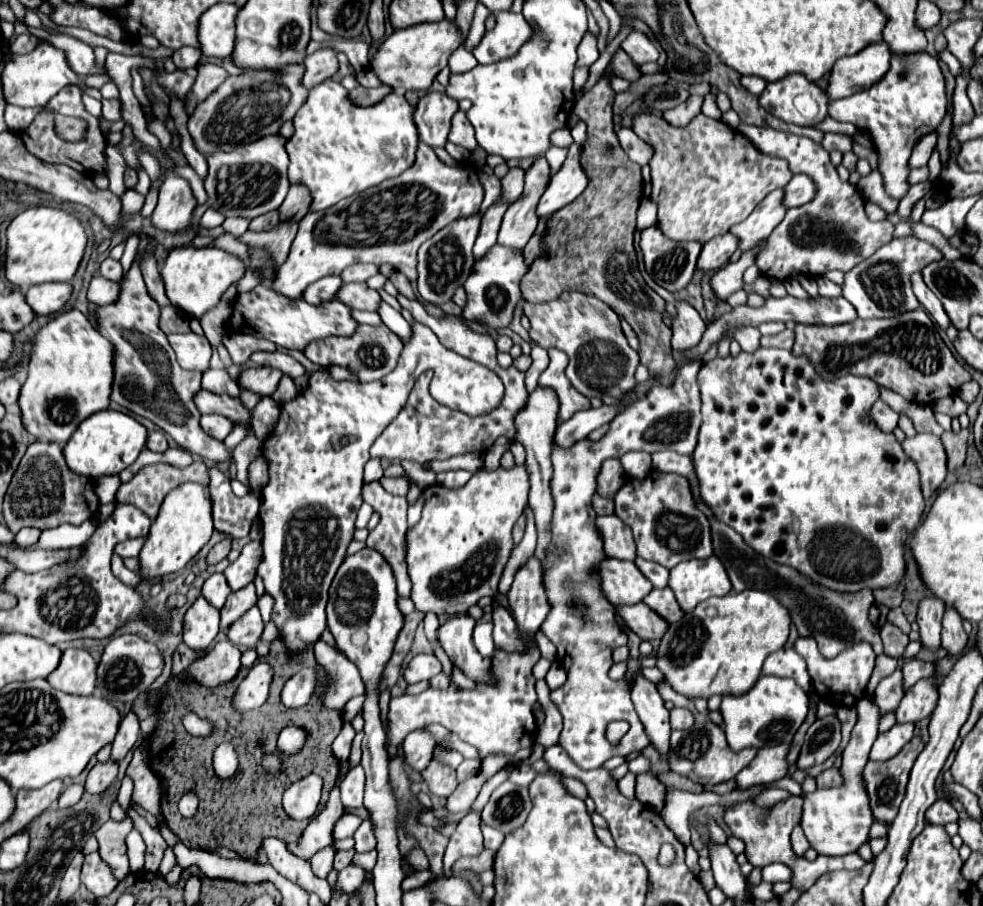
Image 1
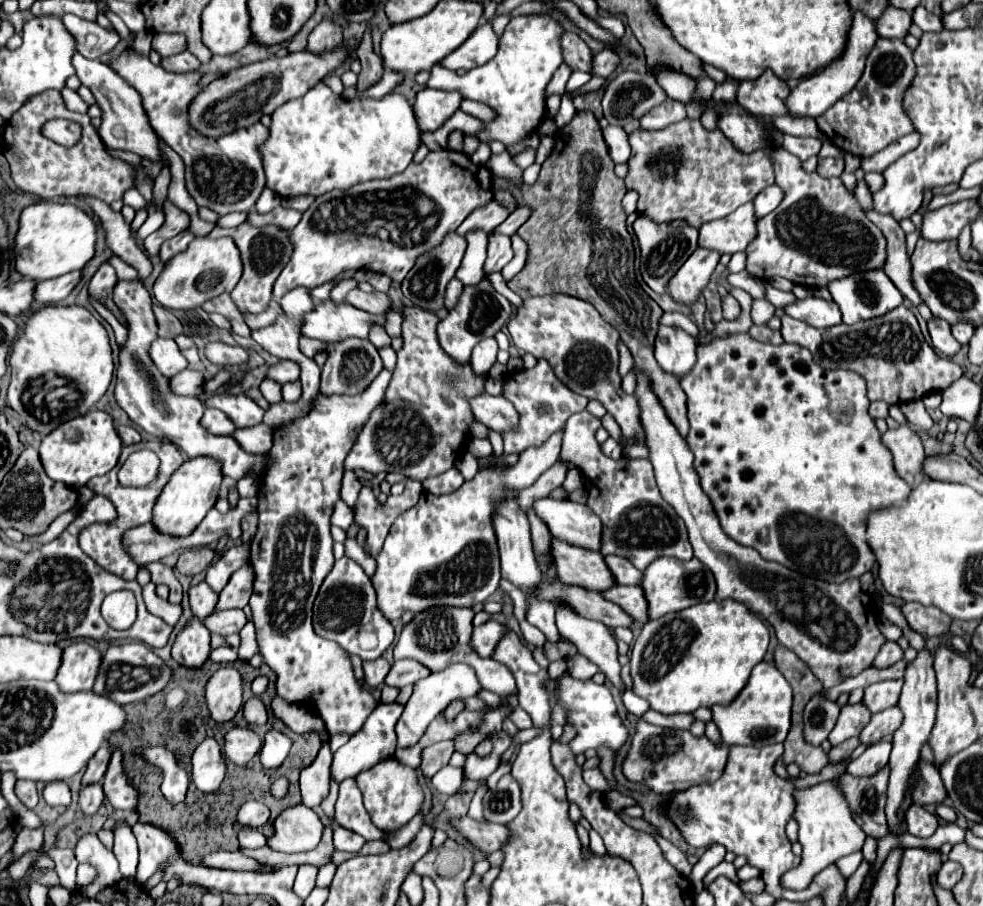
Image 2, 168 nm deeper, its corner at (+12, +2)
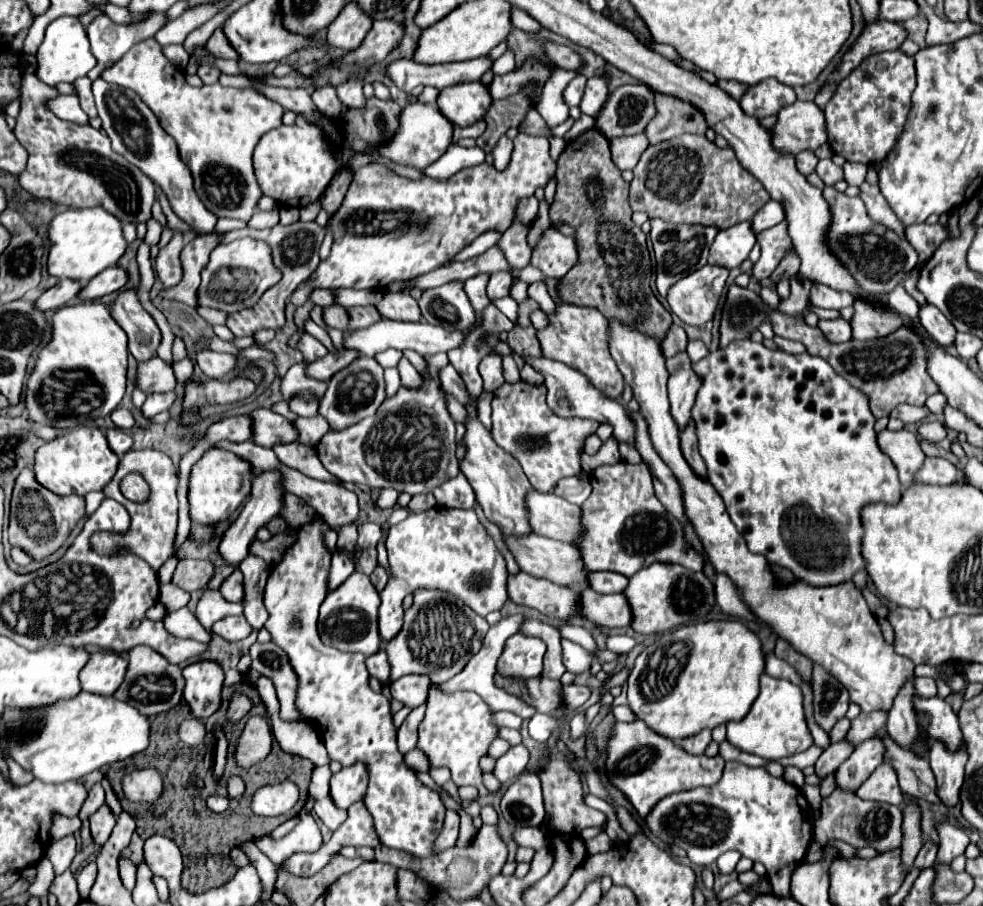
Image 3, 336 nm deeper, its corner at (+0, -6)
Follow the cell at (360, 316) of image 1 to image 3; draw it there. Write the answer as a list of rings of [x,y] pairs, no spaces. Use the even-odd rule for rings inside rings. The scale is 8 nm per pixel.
[[[385,350],[385,352],[381,352],[381,354],[375,354],[375,360],[377,360],[383,368],[397,366],[401,358],[403,358],[403,352],[399,352],[399,350]]]

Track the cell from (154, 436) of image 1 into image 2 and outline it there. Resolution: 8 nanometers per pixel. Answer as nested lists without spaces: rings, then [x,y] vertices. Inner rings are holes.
[[[117,426],[119,428],[119,436],[125,444],[137,444],[141,442],[141,434],[133,428],[133,426]]]

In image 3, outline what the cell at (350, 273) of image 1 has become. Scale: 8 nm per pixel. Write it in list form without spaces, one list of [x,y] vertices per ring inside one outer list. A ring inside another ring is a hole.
[[[305,302],[303,306],[299,306],[299,308],[296,309],[294,322],[299,329],[304,330],[304,322],[309,318],[309,310],[311,310],[311,308],[313,308],[313,304],[311,304],[311,302]]]

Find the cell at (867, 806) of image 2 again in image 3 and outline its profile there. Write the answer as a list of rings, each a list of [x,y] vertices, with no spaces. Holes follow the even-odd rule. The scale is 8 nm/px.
[[[835,790],[821,804],[821,820],[815,824],[815,840],[823,846],[829,838],[839,838],[853,848],[875,848],[879,852],[895,850],[901,846],[901,810],[883,802],[861,800],[853,792]]]

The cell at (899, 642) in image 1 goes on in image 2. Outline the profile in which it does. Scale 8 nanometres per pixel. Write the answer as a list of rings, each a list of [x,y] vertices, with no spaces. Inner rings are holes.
[[[885,640],[881,650],[877,652],[877,656],[873,660],[873,666],[875,668],[887,668],[887,666],[895,664],[897,660],[901,660],[901,656],[903,656],[901,646],[897,642],[893,642],[893,640]]]

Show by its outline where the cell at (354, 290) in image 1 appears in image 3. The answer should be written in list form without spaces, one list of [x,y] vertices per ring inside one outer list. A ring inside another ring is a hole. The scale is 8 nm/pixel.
[[[391,292],[385,294],[383,300],[377,304],[383,318],[389,320],[405,320],[405,322],[419,322],[421,312],[417,300],[413,300],[407,292]]]

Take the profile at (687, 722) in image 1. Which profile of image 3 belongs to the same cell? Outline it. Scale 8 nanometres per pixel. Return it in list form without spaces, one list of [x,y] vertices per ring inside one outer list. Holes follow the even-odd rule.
[[[701,732],[699,736],[691,736],[691,738],[687,738],[687,740],[681,740],[679,746],[681,746],[685,752],[689,752],[689,754],[699,756],[699,754],[705,752],[705,748],[709,746],[709,742],[711,742],[711,732]]]

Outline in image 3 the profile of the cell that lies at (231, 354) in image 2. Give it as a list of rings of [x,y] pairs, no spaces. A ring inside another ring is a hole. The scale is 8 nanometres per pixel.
[[[201,350],[197,352],[197,366],[203,370],[205,376],[221,378],[235,368],[235,356],[219,354],[213,350]]]

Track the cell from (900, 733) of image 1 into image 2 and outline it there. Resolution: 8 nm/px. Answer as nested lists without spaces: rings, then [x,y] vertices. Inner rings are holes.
[[[891,742],[873,744],[861,756],[851,760],[851,764],[847,766],[847,772],[853,776],[871,776],[889,762],[889,754],[891,754]]]

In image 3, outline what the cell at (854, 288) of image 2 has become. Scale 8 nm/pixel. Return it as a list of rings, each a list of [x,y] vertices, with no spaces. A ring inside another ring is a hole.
[[[855,300],[855,316],[851,320],[855,340],[877,340],[893,334],[901,328],[903,318],[891,308],[871,306],[863,300]]]

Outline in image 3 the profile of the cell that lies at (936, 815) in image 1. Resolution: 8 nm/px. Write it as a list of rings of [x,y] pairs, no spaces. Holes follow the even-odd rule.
[[[925,842],[923,848],[919,850],[915,862],[913,862],[913,868],[917,868],[917,870],[933,868],[933,864],[935,864],[935,856],[937,856],[937,844],[933,844],[933,842]]]

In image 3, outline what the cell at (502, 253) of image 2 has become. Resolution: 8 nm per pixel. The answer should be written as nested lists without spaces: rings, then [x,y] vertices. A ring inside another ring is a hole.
[[[495,272],[495,274],[491,274],[489,286],[487,286],[487,296],[489,296],[489,300],[493,302],[493,300],[497,300],[497,298],[509,296],[511,284],[513,284],[513,278],[511,278],[509,272]]]

